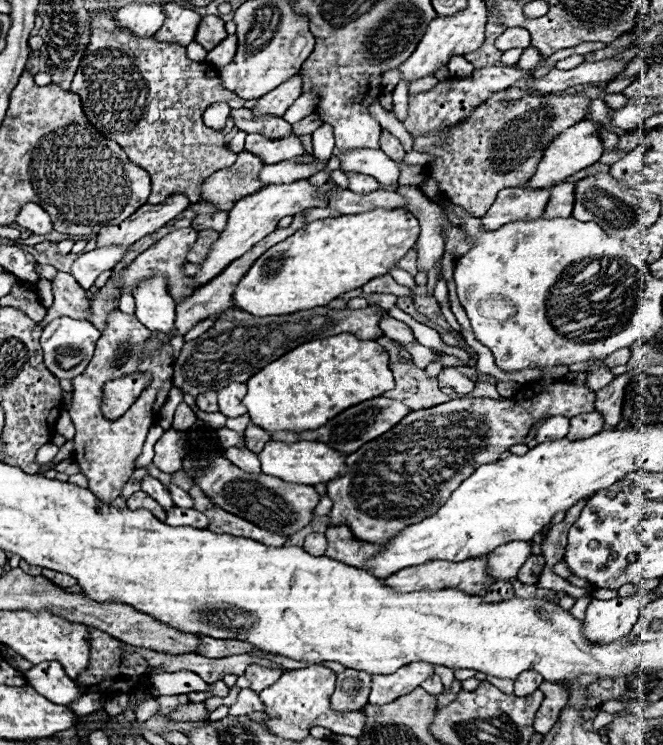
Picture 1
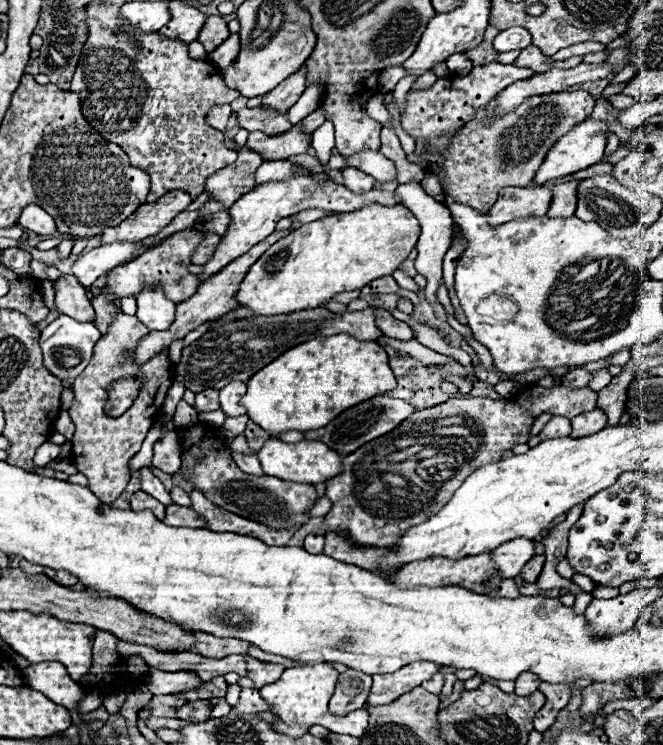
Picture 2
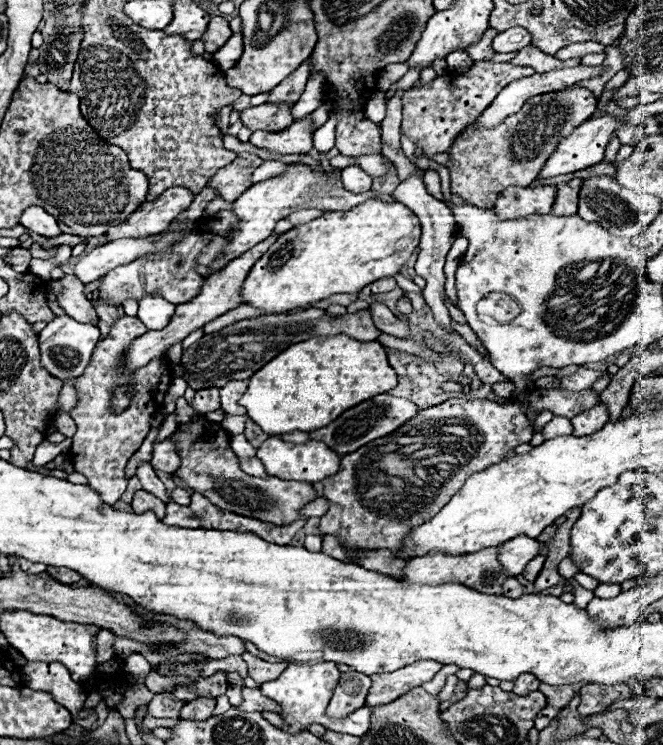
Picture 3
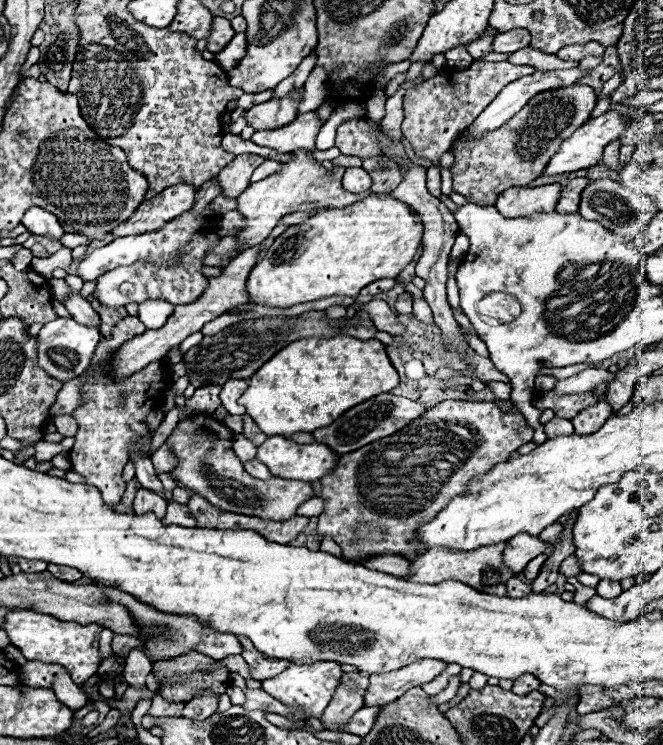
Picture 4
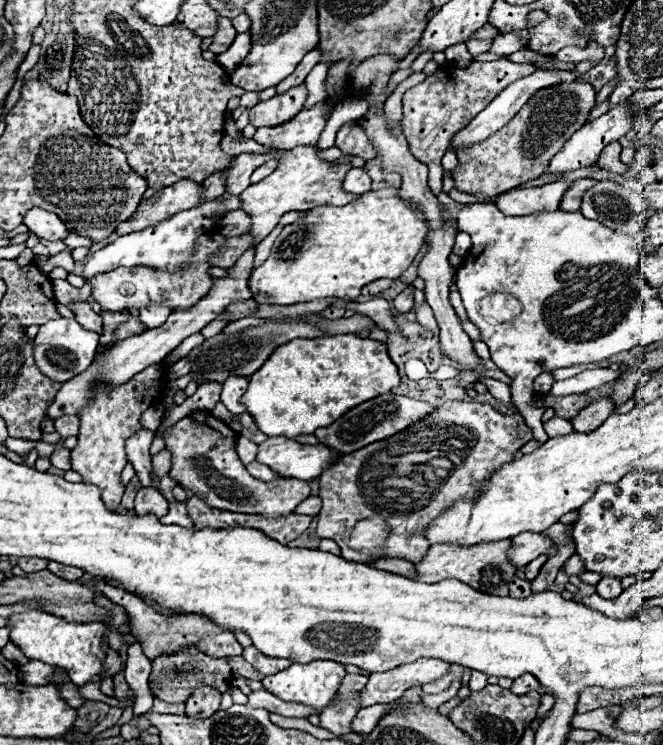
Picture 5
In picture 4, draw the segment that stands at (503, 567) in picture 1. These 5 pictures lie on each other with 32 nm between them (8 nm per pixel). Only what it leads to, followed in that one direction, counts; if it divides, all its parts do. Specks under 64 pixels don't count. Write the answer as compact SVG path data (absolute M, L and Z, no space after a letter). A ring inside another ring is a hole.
M530 534L514 536L508 542L508 548L504 548L504 564L512 568L512 574L518 574L528 564L528 560L534 560L546 548L548 542L542 542L538 536L530 536Z

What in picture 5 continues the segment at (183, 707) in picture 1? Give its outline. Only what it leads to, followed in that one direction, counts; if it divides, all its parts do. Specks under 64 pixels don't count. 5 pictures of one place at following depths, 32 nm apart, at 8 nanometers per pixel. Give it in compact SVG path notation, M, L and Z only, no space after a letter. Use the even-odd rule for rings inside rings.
M200 686L194 690L194 694L186 700L186 716L190 718L198 718L198 720L204 720L208 716L212 716L218 706L220 706L220 698L222 694L212 690L210 686Z

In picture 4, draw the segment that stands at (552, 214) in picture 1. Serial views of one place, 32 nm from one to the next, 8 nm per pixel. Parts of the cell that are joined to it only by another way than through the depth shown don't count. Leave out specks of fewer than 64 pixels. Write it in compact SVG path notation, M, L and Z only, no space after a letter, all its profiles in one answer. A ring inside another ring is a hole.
M574 178L564 186L564 192L560 192L560 200L556 204L554 212L564 212L564 214L572 214L578 212L578 204L580 204L580 192L586 188L590 180L586 178Z

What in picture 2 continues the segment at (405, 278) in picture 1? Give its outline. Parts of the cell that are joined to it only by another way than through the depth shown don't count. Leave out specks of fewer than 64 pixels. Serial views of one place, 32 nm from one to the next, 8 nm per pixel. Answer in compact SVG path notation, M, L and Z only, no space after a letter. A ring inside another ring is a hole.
M398 269L392 274L392 276L400 287L413 292L417 292L419 290L413 278L407 275L404 271Z

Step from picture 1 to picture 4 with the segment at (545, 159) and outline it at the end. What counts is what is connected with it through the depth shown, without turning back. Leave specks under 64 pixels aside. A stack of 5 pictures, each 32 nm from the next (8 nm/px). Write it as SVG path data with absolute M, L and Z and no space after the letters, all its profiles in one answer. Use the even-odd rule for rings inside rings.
M606 112L598 118L590 118L568 140L564 140L556 156L552 156L544 168L544 176L576 172L598 164L608 142L620 138L626 126L628 122L624 122L624 116L618 112Z

